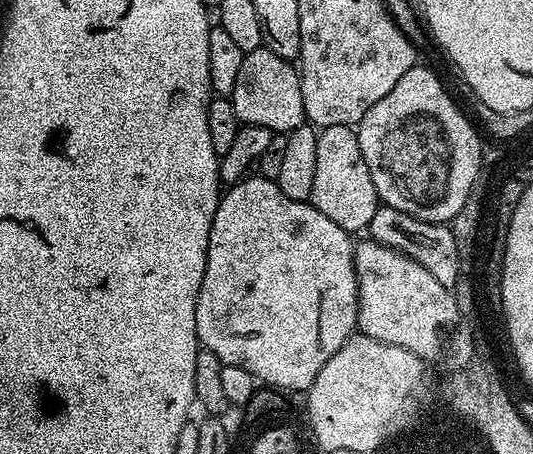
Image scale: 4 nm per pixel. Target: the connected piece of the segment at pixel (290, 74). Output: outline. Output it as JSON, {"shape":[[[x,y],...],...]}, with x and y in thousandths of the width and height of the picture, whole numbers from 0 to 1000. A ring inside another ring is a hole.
{"shape":[[[497,101],[460,117],[441,194],[428,218],[454,273],[495,278],[510,293],[535,295],[576,271],[561,152],[546,134],[525,128],[525,119],[510,119]]]}

